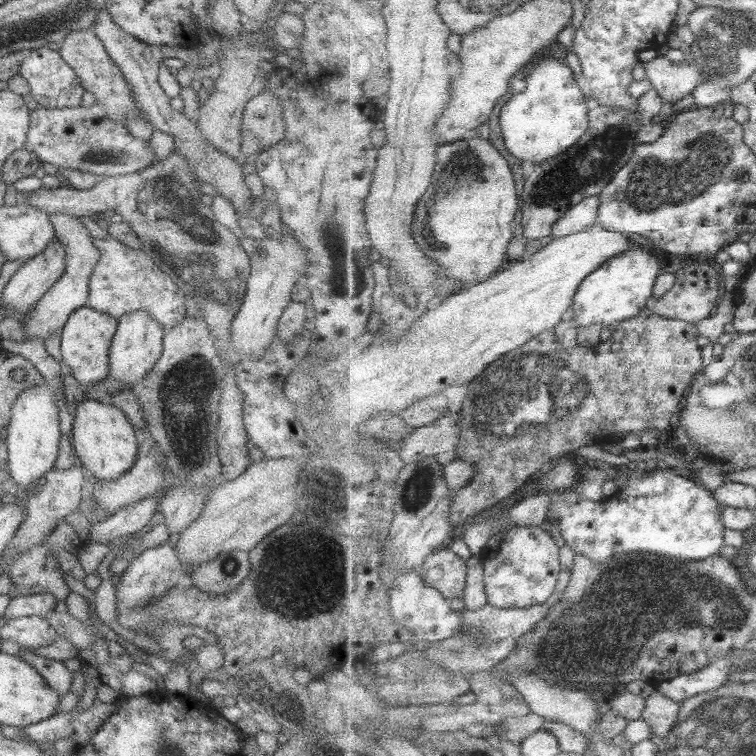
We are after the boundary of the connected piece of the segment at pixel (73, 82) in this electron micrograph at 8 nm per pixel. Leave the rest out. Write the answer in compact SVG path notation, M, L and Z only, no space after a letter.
M42 47L27 49L24 53L25 57L20 65L19 73L29 82L31 93L38 105L49 109L81 105L82 95L86 90L76 71L62 58L60 51Z

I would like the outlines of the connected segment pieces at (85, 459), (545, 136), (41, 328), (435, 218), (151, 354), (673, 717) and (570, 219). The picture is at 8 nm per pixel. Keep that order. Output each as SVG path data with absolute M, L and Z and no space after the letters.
M93 398L77 404L70 441L83 467L88 469L96 479L111 481L120 478L134 466L134 462L139 458L137 437L138 434L125 412L112 403L105 404Z
M545 58L526 79L526 90L515 95L503 107L500 126L511 154L538 166L572 150L589 132L593 103L566 58Z
M54 214L49 218L57 239L62 241L66 252L66 271L35 304L32 311L27 314L26 320L22 321L24 334L27 341L46 339L54 333L63 331L68 318L73 310L89 306L89 278L94 272L100 259L100 250L94 247L93 240L87 228L81 223L80 218L68 214Z
M480 138L444 143L438 149L438 158L434 186L420 202L416 214L414 236L418 238L418 244L422 246L422 251L426 252L426 257L430 256L432 261L440 265L439 276L460 280L465 287L486 282L509 266L508 248L514 240L516 214L522 208L518 188L514 184L512 166L492 142Z
M135 310L123 314L117 322L118 328L109 350L109 374L122 382L125 388L135 389L162 356L163 338L166 331L146 310Z
M659 690L649 696L647 700L643 718L652 727L654 735L666 740L677 727L682 704Z
M600 195L588 198L588 200L578 204L573 210L570 210L569 214L566 214L566 217L557 222L552 236L559 239L596 227L600 224L600 207L602 207Z

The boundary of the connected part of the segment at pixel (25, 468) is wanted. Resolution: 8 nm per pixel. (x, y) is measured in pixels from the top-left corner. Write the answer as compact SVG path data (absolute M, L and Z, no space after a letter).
M47 381L41 386L25 390L13 404L5 440L8 453L7 465L10 477L18 486L23 486L22 490L28 490L26 486L36 484L49 471L55 471L54 464L58 458L58 444L62 435L58 424L60 421L55 392Z

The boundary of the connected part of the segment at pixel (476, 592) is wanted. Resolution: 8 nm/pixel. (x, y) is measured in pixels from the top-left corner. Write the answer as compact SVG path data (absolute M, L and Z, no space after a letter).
M483 554L472 556L469 559L469 581L464 601L468 609L483 609L489 603L486 582L486 561Z

